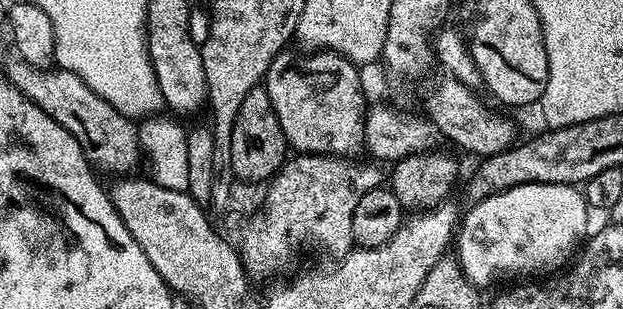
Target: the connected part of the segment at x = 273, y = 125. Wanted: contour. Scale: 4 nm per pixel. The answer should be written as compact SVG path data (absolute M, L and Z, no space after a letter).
M264 87L248 91L244 103L240 103L240 111L232 127L232 171L235 178L239 182L269 182L287 160L286 136L280 127L280 119L276 119L272 99L268 99L268 91Z

